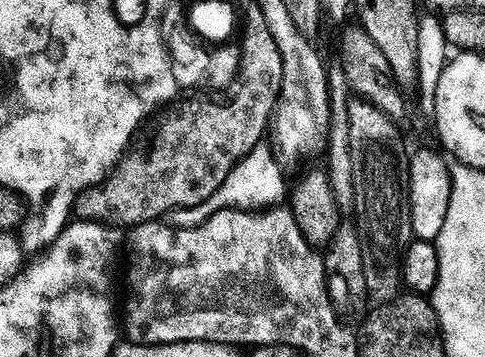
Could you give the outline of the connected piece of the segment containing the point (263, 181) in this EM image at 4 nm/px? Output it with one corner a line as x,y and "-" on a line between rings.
260,143
238,162
227,179
208,200
190,209
174,209
168,213
167,222
179,229
191,229
206,223
216,212
222,210
255,210
277,206
284,195
284,179
274,158
273,148

